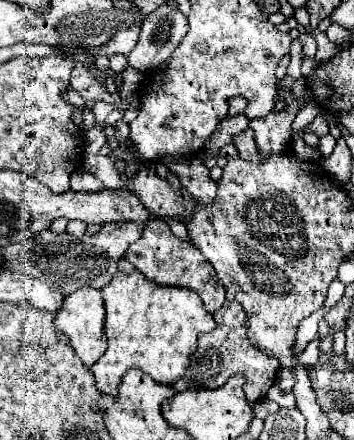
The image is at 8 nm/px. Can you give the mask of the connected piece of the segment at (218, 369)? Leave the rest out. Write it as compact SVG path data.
M225 301L223 307L213 315L217 327L199 337L199 347L195 355L191 357L191 365L185 373L185 377L173 385L175 391L185 391L185 389L213 389L221 387L231 375L243 373L247 377L245 393L249 403L257 403L265 397L267 389L277 381L277 371L279 371L279 361L273 357L267 357L263 351L257 351L251 341L247 339L245 331L245 317L243 317L243 307L239 303Z

